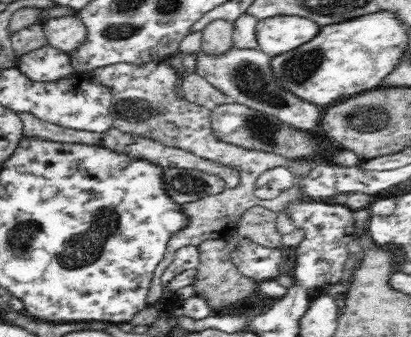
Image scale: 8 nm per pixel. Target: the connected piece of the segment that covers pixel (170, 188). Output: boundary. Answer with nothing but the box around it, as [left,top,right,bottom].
[164,168,228,204]

